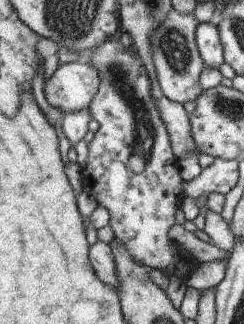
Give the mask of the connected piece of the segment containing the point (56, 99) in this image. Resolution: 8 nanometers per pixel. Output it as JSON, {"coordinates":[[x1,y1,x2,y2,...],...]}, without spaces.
{"coordinates":[[68,61,60,64,47,80,45,99,65,115,86,108,98,86,99,77,92,64]]}

